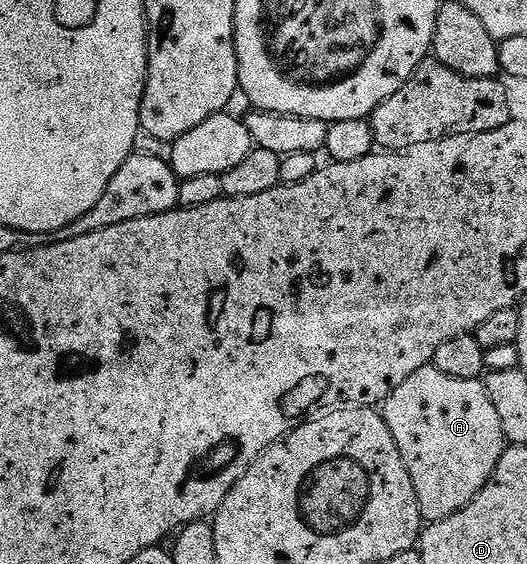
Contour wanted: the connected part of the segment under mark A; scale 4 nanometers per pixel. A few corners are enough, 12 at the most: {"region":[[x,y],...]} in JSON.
{"region":[[434,364],[381,412],[427,523],[489,483],[504,449],[482,380]]}

